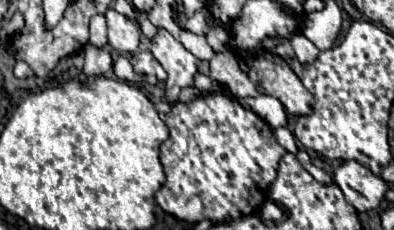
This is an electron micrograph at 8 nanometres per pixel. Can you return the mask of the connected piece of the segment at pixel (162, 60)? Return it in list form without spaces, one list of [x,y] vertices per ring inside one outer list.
[[[157,28],[157,34],[153,36],[149,50],[167,72],[165,92],[169,102],[175,104],[181,88],[193,86],[193,78],[199,70],[199,60],[163,28]]]

